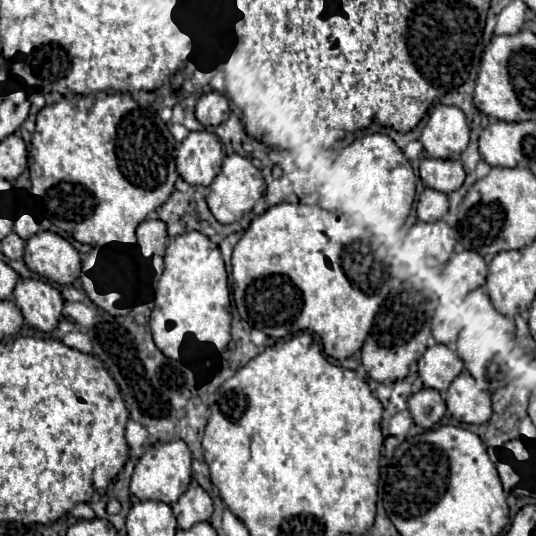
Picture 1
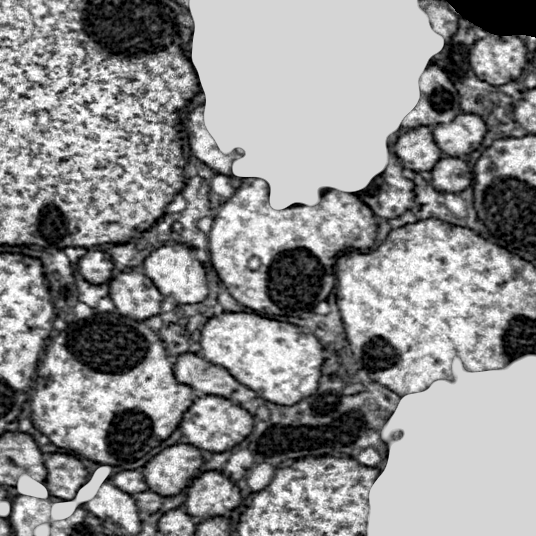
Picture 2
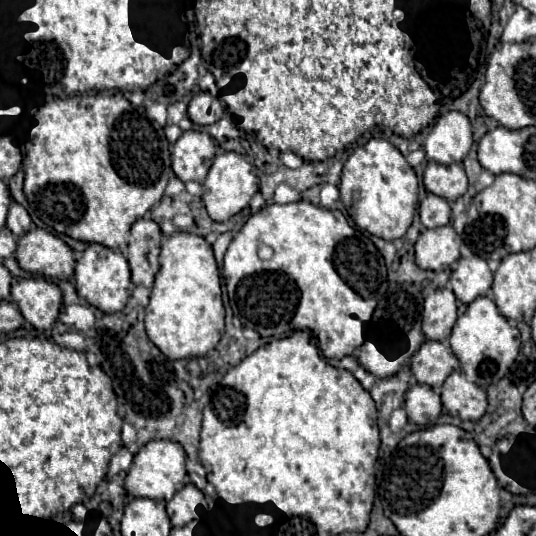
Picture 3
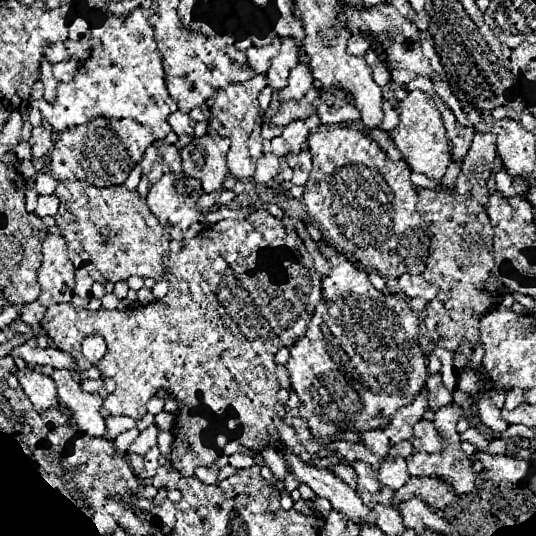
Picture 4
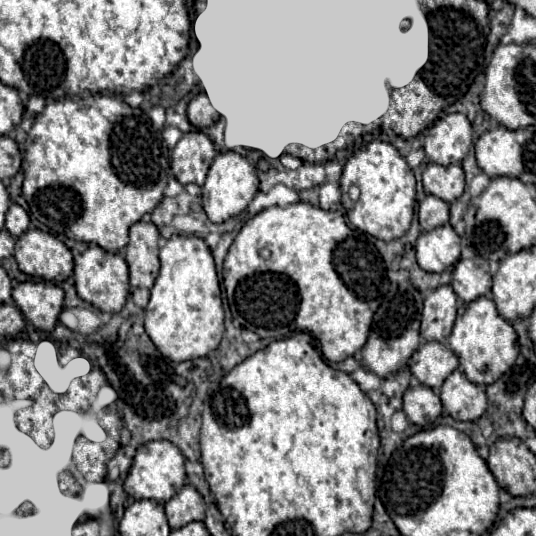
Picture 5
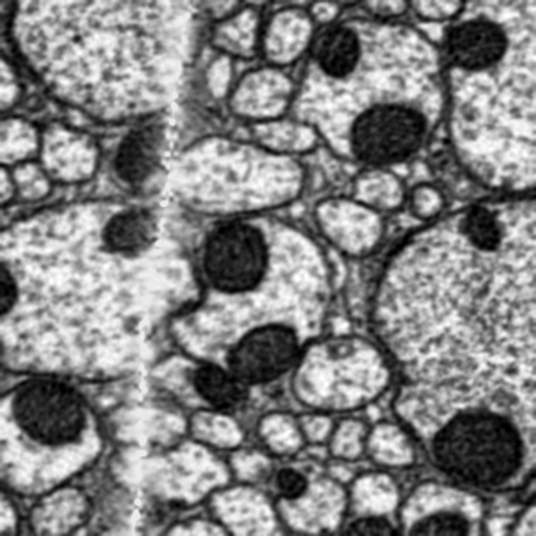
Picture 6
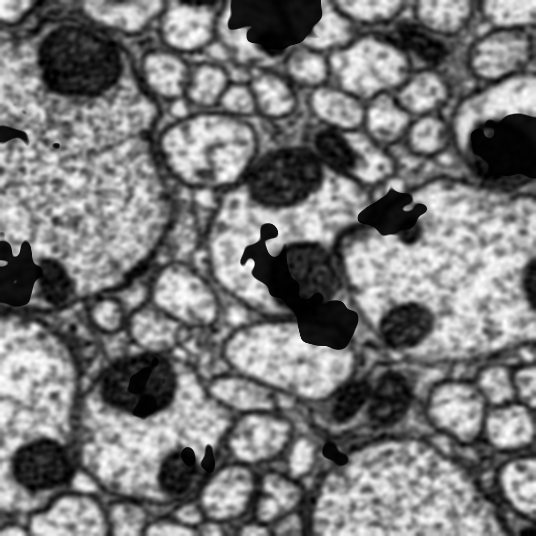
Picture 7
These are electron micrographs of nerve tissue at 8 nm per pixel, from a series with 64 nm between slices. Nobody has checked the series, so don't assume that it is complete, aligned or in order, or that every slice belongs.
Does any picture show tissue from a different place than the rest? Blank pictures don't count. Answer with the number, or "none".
4

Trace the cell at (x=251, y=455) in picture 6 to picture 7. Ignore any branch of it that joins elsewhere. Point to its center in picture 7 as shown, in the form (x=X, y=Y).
(x=306, y=66)

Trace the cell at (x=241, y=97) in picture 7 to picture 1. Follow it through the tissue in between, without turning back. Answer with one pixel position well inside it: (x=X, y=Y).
(x=433, y=206)

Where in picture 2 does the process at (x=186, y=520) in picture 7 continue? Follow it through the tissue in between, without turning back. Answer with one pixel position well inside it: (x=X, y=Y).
(x=133, y=481)

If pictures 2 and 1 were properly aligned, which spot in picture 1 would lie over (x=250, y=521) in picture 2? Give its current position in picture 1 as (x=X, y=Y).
(x=31, y=350)

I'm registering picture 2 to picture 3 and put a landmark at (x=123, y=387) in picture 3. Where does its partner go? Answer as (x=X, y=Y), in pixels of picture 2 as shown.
(x=325, y=447)

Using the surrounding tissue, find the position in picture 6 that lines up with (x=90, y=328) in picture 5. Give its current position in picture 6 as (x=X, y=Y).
(x=214, y=82)

